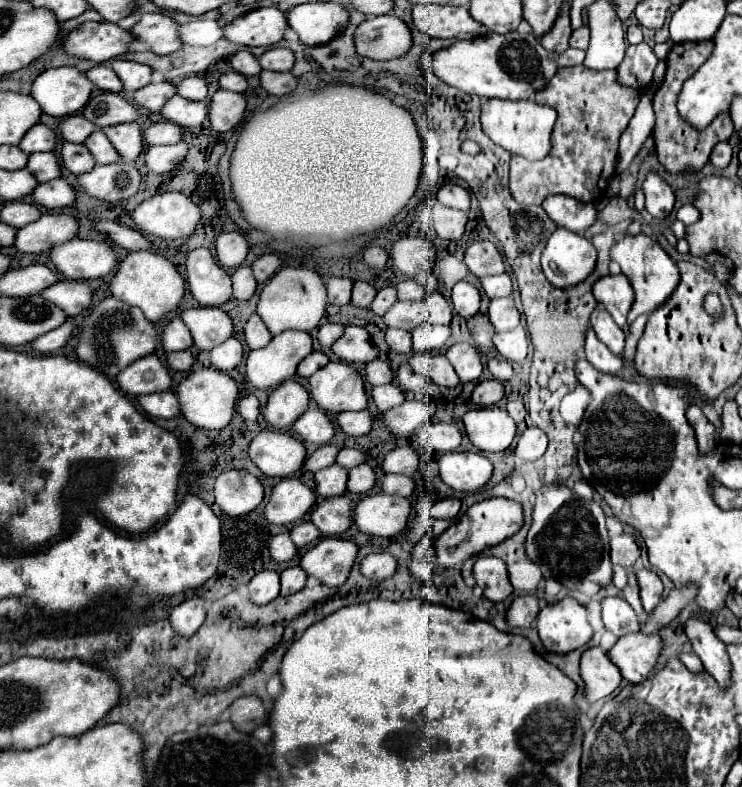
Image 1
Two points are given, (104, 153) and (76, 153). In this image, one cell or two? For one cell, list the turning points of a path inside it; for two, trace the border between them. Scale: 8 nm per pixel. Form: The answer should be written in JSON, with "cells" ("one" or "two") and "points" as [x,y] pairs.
{"cells":"two","points":[[84,143],[84,146],[86,146],[86,148],[90,151],[90,154],[94,157],[96,165]]}

